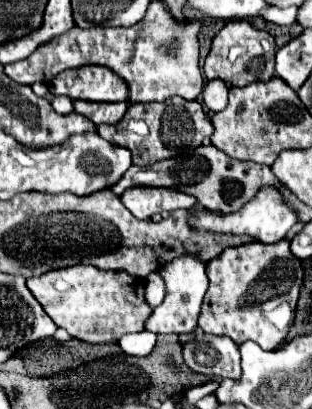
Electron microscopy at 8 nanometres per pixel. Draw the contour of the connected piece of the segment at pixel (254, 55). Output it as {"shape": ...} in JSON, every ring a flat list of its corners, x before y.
{"shape":[[233,20,227,22,221,32,215,34,203,70,209,80,219,78,227,82,229,88,247,86,251,82,265,82,275,74,275,52,277,46,271,34,253,28,247,20]]}

